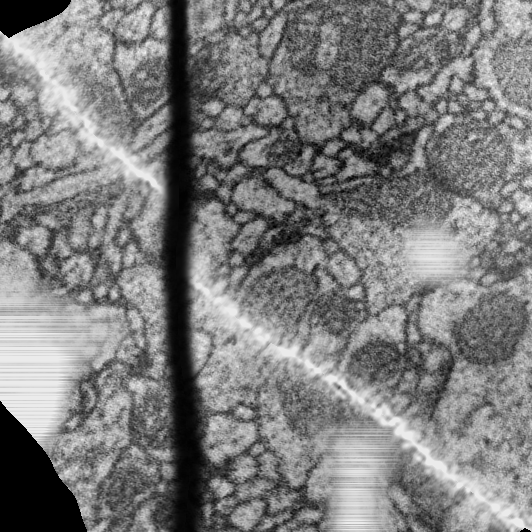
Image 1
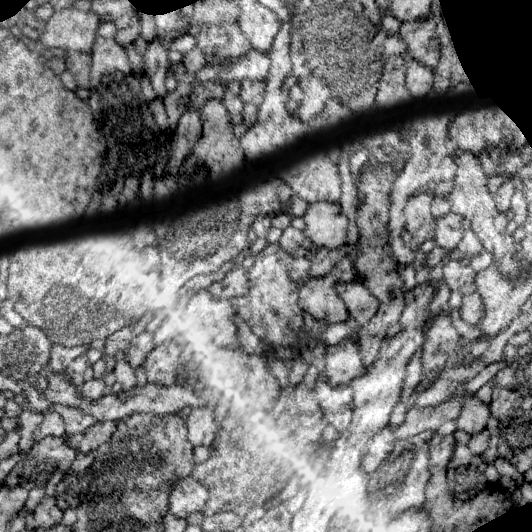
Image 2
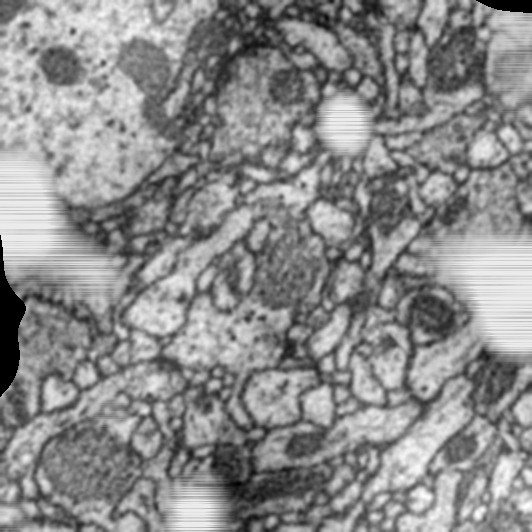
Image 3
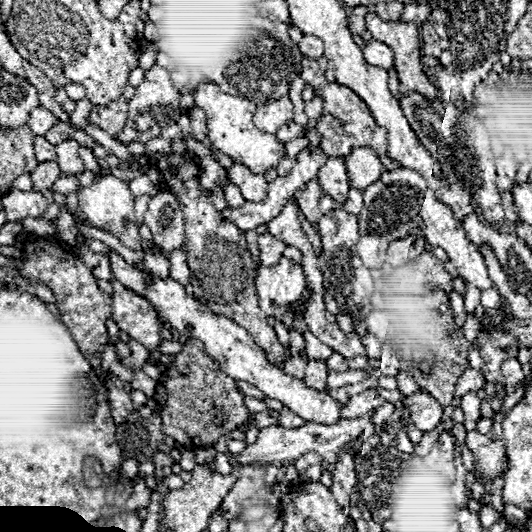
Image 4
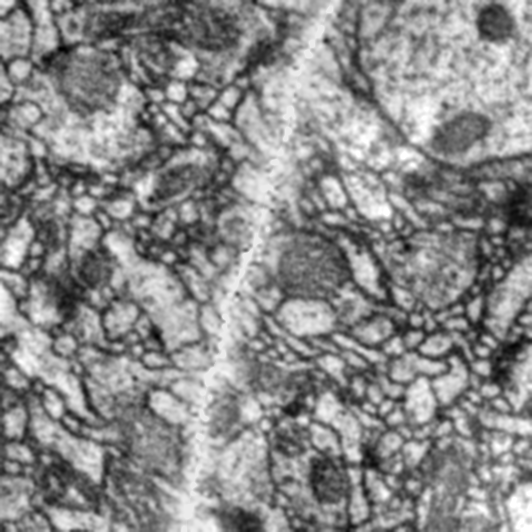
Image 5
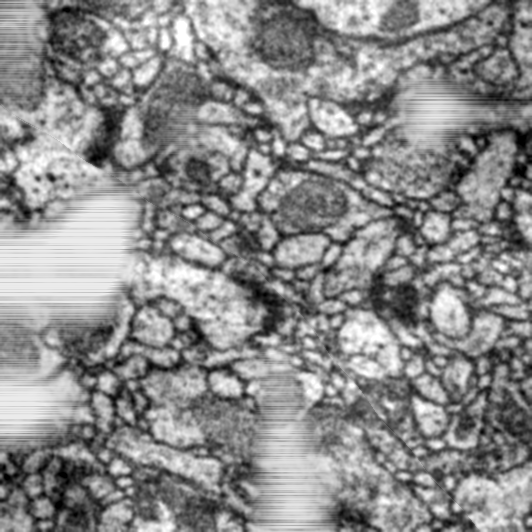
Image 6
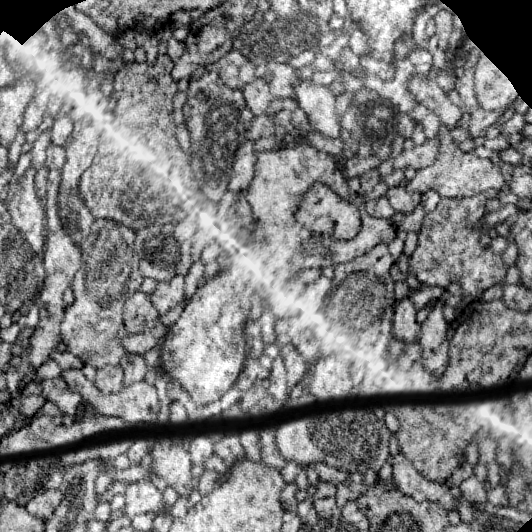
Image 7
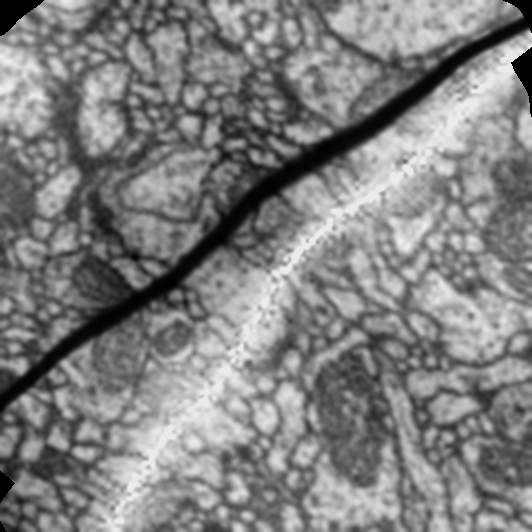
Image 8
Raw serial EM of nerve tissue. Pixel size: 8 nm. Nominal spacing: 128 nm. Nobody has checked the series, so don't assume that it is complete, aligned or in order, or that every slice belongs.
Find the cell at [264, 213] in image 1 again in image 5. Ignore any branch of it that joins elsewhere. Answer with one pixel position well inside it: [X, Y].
[302, 318]

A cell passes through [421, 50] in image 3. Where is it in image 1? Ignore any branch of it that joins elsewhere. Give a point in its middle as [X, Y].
[375, 96]

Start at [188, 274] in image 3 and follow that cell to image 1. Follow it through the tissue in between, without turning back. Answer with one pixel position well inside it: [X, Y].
[299, 414]

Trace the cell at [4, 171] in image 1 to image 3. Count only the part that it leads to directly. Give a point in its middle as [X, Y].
[529, 503]

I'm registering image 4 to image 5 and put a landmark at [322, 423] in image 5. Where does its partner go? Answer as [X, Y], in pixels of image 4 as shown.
[373, 320]

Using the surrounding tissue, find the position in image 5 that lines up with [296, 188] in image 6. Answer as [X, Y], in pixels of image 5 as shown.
[320, 249]

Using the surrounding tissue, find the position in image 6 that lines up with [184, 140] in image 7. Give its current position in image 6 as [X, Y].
[380, 453]

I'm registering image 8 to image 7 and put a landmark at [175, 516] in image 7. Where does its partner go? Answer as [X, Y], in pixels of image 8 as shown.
[461, 397]

